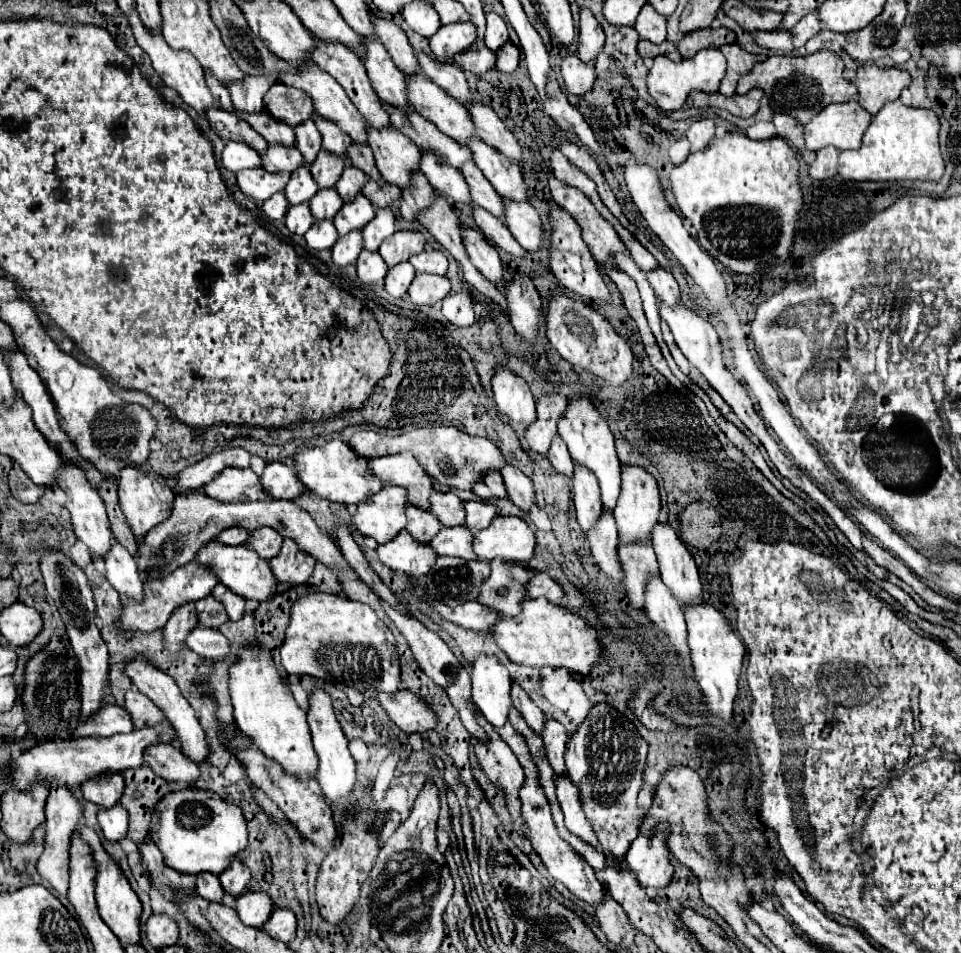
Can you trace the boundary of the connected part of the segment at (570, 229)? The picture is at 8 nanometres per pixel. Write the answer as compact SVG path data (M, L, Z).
M554 205L550 209L548 221L550 221L550 227L552 227L552 239L550 239L548 255L550 255L550 271L554 273L554 277L566 289L580 295L584 301L606 301L608 295L610 295L608 287L602 279L602 273L600 273L596 259L592 257L588 245L582 241L582 231L576 225L576 221L572 219L572 215L568 211L564 211L562 207Z

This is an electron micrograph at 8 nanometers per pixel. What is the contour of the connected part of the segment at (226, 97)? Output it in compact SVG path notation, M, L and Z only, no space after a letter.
M204 73L206 81L208 81L208 89L212 89L212 95L220 101L220 105L230 111L232 109L232 101L230 101L230 93L226 85L220 85L220 81L216 81L216 77L212 77L212 73Z

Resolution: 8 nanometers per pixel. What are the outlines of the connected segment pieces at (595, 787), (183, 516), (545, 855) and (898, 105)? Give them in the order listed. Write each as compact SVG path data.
M606 701L596 703L588 711L584 723L576 729L570 741L564 725L552 719L544 721L544 729L540 735L544 739L546 757L554 771L562 773L566 769L570 779L578 787L582 809L594 825L594 831L598 833L602 851L612 853L618 865L624 865L624 853L630 847L630 843L638 837L638 823L642 815L636 797L642 789L642 773L646 767L646 741L642 739L634 723Z
M186 493L176 495L176 503L172 509L172 515L156 525L142 541L140 555L136 559L138 569L144 579L162 579L174 569L182 567L184 563L192 561L196 553L200 551L200 545L208 545L208 541L216 541L216 537L230 527L244 527L248 531L258 527L272 527L280 535L294 539L300 549L308 551L316 561L324 563L326 567L332 567L336 571L344 569L348 563L344 561L338 545L330 541L328 533L324 533L314 519L300 509L294 501L280 501L280 499L268 499L268 501L246 501L246 503L222 503L212 501L212 497L204 497L204 493Z
M504 725L498 729L500 737L508 743L508 747L514 751L514 755L518 757L520 765L524 767L524 773L526 773L526 781L520 789L520 805L522 805L522 817L524 817L524 825L528 829L526 837L530 839L534 851L540 855L542 863L546 865L548 873L564 883L564 887L568 887L568 891L572 895L576 895L578 899L590 903L590 905L596 905L602 901L604 897L604 887L600 885L600 881L596 879L594 875L594 869L578 855L578 853L572 853L570 845L556 833L556 825L552 821L552 813L550 813L550 805L548 805L548 799L544 797L544 791L540 789L540 781L538 781L538 773L536 773L536 765L532 765L532 755L528 753L528 745L524 741L524 737L520 737L520 733L516 733L516 729L512 729L512 725Z
M900 99L886 103L878 115L874 115L868 131L864 133L862 147L858 151L842 151L838 173L848 181L904 181L904 179L920 179L920 181L938 181L944 173L944 161L940 155L940 121L932 109L908 107Z

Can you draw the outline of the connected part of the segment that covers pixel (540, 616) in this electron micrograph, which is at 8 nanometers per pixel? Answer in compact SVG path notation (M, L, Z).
M544 597L526 599L522 603L520 615L500 619L500 623L494 627L494 639L500 649L510 657L510 661L518 665L570 669L578 675L590 675L602 659L600 635L596 627L592 627L580 615L560 605L548 603Z

